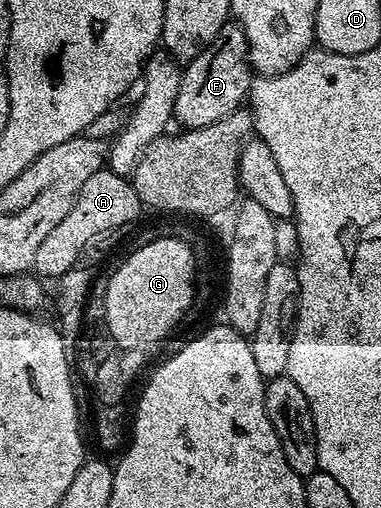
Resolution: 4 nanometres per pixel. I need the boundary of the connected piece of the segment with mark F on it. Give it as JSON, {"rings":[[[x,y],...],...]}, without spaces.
{"rings":[[[229,22],[219,31],[217,38],[213,38],[213,42],[182,69],[174,119],[179,119],[184,129],[204,128],[240,111],[242,104],[239,103],[248,99],[252,75],[245,30],[237,22]]]}

